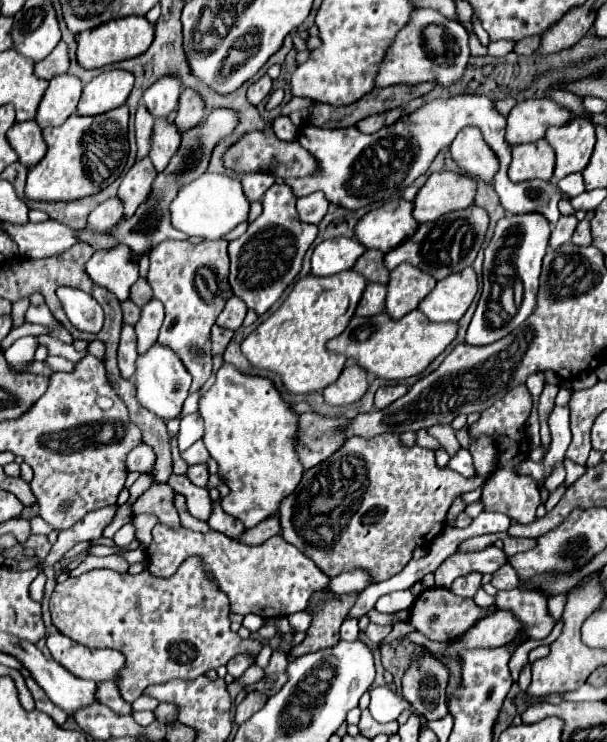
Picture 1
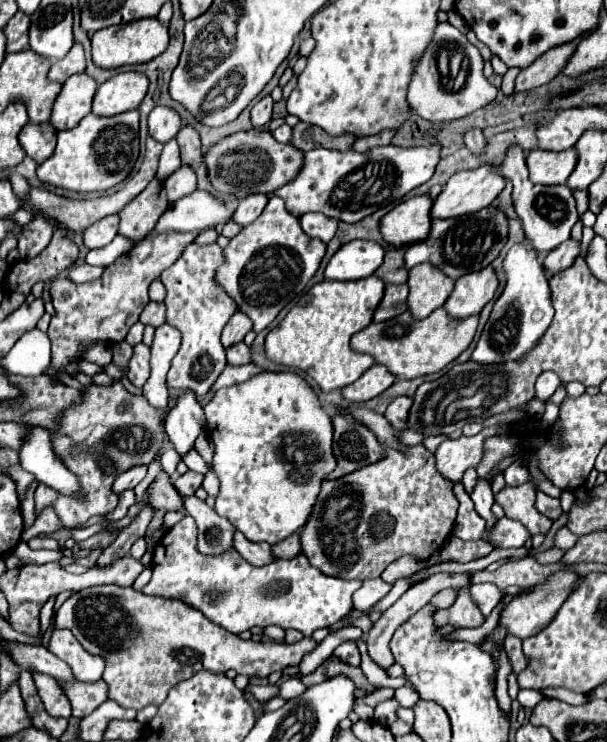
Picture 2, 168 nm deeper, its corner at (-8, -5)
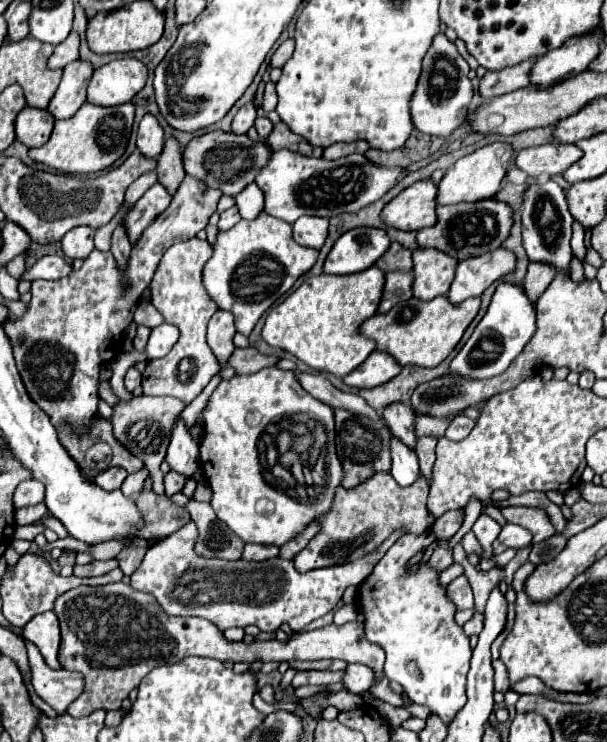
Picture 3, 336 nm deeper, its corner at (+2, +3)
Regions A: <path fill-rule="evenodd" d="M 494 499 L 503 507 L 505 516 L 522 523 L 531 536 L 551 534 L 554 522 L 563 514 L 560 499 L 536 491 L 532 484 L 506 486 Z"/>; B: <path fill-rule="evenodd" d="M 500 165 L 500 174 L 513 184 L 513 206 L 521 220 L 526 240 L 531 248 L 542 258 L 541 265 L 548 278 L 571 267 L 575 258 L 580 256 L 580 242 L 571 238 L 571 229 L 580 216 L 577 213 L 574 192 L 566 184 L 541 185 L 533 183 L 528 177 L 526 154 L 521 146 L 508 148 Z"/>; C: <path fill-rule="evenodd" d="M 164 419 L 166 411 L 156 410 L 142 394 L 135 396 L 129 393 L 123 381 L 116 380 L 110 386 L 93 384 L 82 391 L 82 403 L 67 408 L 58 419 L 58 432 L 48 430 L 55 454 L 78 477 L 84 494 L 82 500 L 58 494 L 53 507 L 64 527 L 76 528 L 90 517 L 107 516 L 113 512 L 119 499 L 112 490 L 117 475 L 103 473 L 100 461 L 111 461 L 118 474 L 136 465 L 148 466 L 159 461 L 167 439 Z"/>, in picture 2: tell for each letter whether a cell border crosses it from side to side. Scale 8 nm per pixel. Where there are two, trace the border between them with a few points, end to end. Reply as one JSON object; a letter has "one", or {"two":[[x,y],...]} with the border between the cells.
{"A":{"two":[[537,491],[535,493],[534,506],[553,522]]},"B":{"two":[[570,238],[565,242],[559,243],[541,257]]},"C":"one"}

